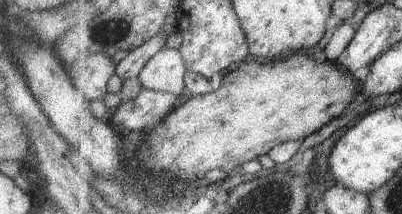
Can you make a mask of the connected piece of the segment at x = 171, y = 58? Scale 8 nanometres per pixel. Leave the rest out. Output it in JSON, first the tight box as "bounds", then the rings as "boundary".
{"bounds":[139,48,186,95],"boundary":[[[163,48],[153,56],[139,75],[143,87],[183,95],[186,89],[186,61],[179,49]]]}

